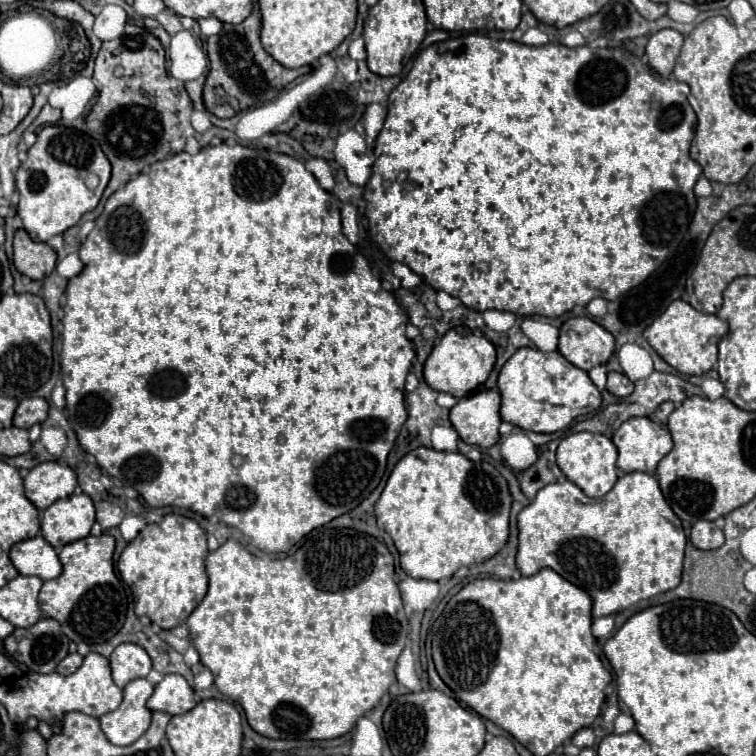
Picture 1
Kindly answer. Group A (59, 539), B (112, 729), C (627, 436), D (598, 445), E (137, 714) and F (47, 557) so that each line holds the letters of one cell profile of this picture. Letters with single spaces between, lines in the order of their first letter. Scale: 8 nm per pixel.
A
B E
C
D
F

